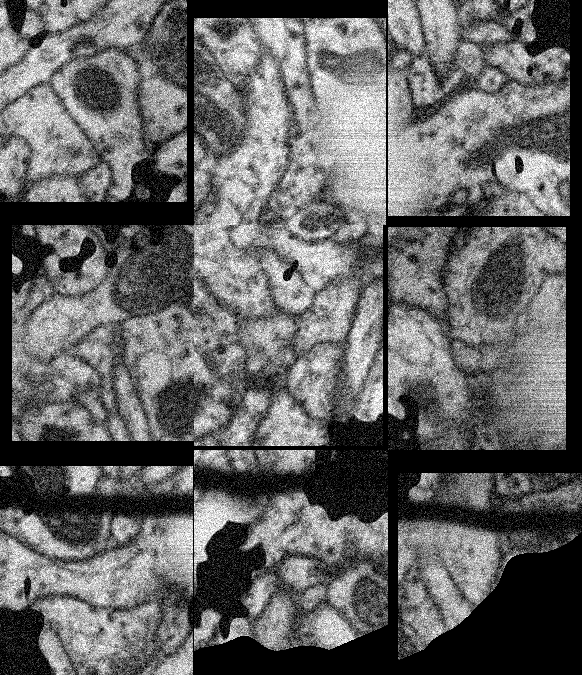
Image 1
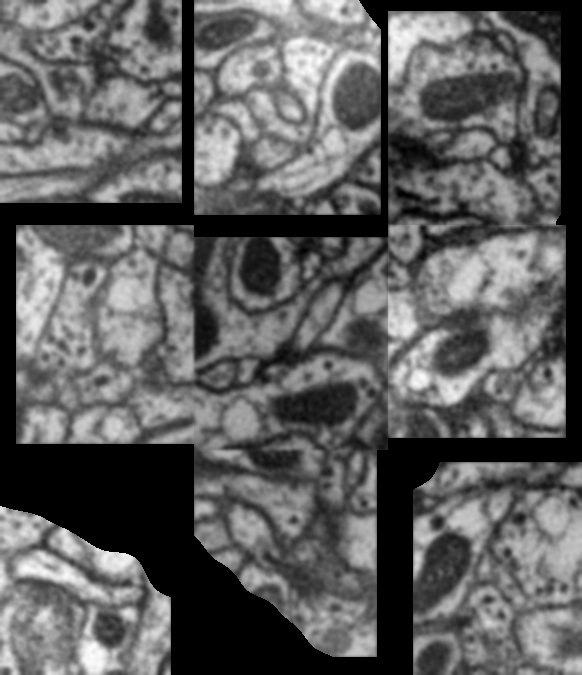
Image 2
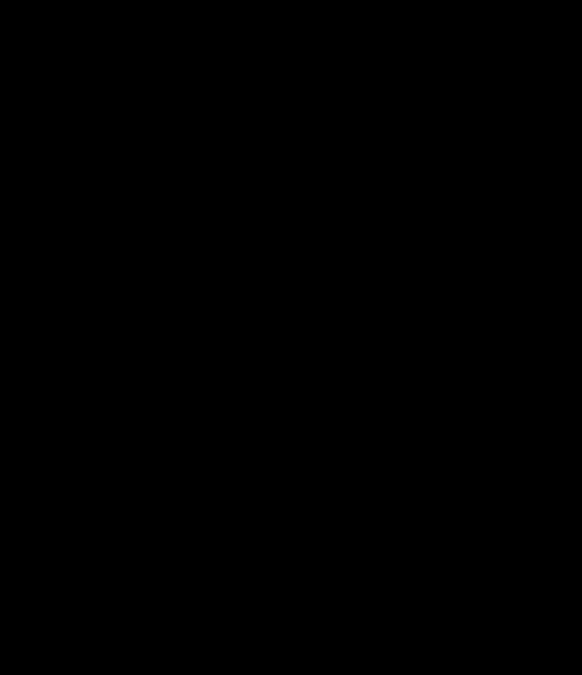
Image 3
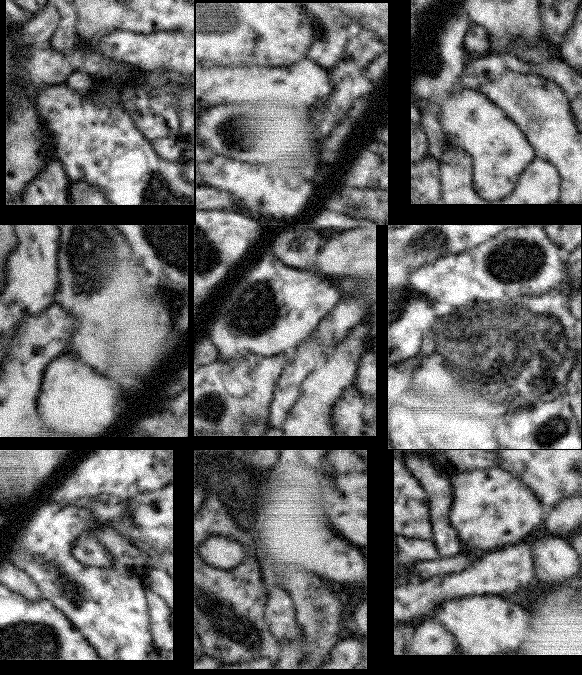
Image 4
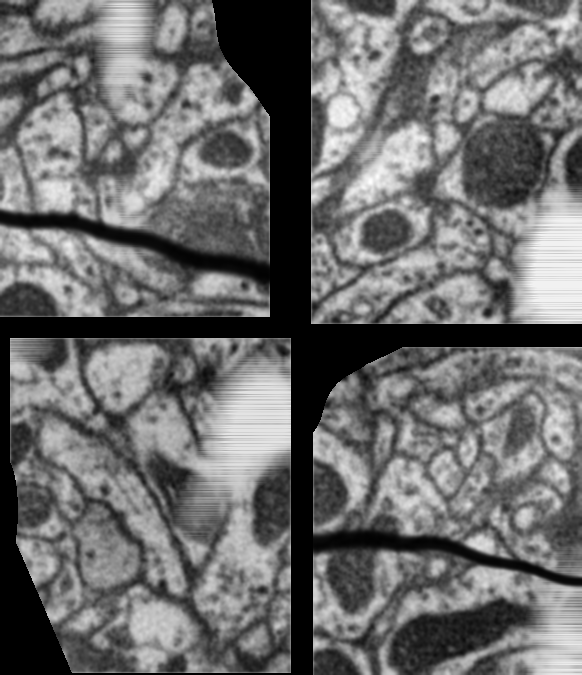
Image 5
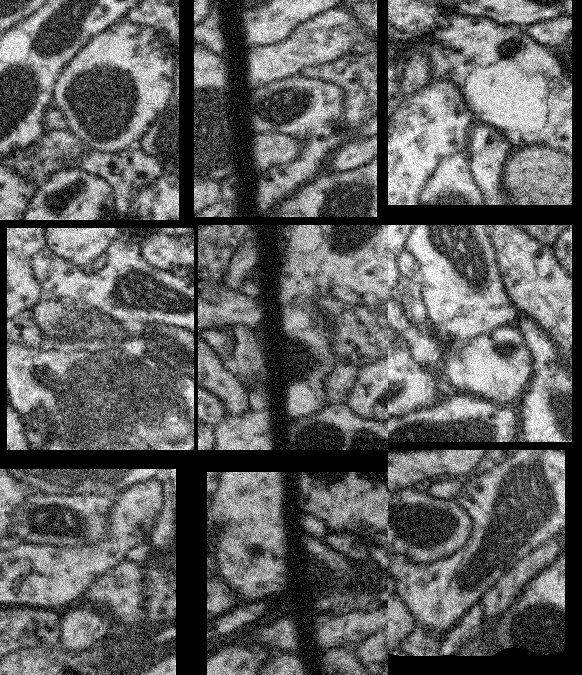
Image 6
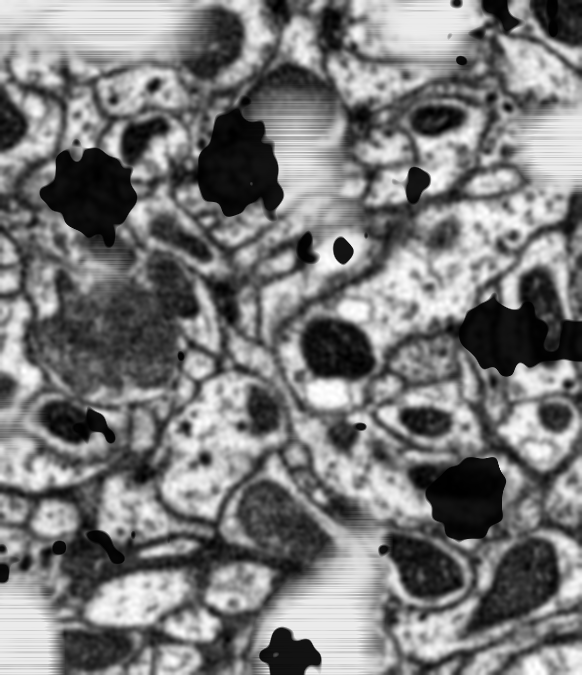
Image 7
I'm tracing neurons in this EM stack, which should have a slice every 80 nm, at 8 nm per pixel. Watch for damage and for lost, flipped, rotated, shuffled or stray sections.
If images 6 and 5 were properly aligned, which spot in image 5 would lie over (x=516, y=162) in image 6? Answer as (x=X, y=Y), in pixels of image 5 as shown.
(x=142, y=559)

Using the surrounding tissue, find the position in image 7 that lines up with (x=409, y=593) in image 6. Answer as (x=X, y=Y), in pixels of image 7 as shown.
(x=399, y=630)

